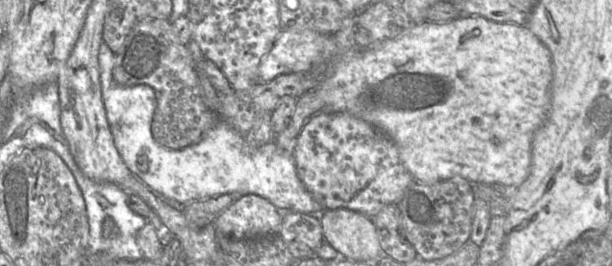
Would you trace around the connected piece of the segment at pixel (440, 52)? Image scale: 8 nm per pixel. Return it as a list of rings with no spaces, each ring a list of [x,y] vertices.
[[[460,16],[443,23],[425,21],[399,36],[386,40],[370,49],[345,53],[334,59],[332,34],[323,34],[309,29],[282,29],[271,50],[261,60],[258,80],[270,81],[281,74],[303,72],[315,64],[333,61],[332,67],[319,88],[323,99],[323,111],[340,112],[360,118],[385,133],[397,147],[400,160],[413,179],[432,184],[453,177],[462,177],[470,183],[499,183],[504,186],[519,186],[529,176],[531,168],[532,143],[535,134],[548,121],[551,113],[551,88],[553,66],[551,55],[545,44],[527,25],[499,23],[481,16]]]

